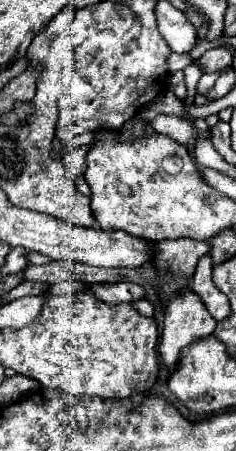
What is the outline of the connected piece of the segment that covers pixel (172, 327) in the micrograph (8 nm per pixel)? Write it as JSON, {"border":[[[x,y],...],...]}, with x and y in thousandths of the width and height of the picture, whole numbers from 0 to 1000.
{"border":[[[805,639],[763,643],[746,661],[729,661],[695,683],[695,727],[678,754],[678,789],[686,803],[737,825],[763,776],[814,754],[864,749],[915,727],[915,710],[873,687],[864,670]]]}

